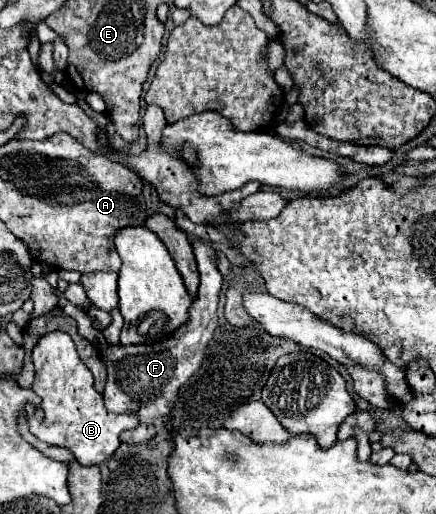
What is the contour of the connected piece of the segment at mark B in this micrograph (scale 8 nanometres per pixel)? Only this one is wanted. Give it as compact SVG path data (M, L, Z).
M63 330L47 332L39 338L39 344L33 348L33 364L35 364L35 382L33 390L41 396L41 408L45 412L45 420L29 420L31 434L39 440L69 448L77 462L83 466L101 464L107 460L121 444L121 432L139 426L137 414L115 414L109 412L103 404L103 394L93 388L93 374L81 362L71 336Z

